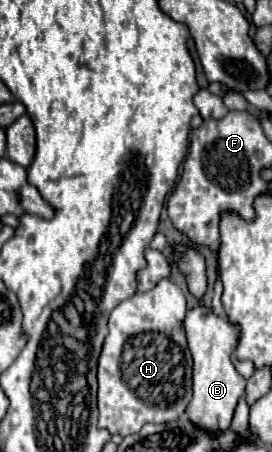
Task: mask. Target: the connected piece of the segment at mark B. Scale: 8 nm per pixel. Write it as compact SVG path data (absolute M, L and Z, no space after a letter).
M196 306L190 310L186 314L184 328L194 360L192 400L186 408L186 414L190 420L194 420L194 424L198 424L198 428L206 428L206 432L224 432L230 428L236 402L246 388L246 380L234 370L234 364L230 360L230 354L238 342L238 328L232 326L224 316L212 314L208 306Z

